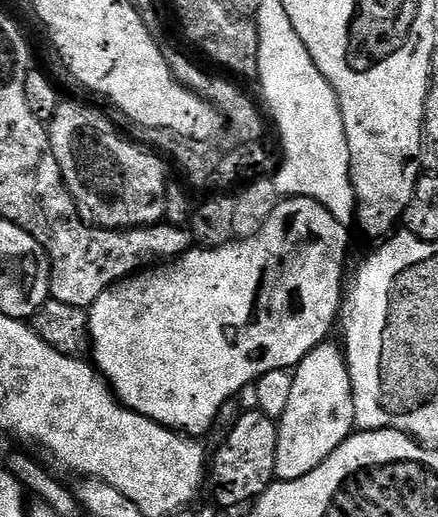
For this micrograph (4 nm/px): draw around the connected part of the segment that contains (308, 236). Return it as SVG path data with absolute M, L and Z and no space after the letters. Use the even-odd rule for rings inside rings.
M291 197L282 200L275 207L275 211L271 211L271 215L265 220L265 226L252 237L234 240L217 249L193 247L188 253L168 263L146 268L117 282L107 291L103 291L103 295L99 295L99 299L95 299L95 303L88 310L91 357L96 368L109 382L109 388L125 408L134 409L147 419L158 421L167 429L180 431L185 435L201 435L197 433L212 427L213 420L221 413L221 405L227 404L229 397L235 396L240 389L245 389L248 385L250 388L263 375L267 375L267 371L292 370L312 349L316 349L328 338L325 336L332 331L336 321L338 324L339 314L343 309L341 280L345 277L345 252L349 249L349 233L345 229L348 229L346 222L335 219L335 215L327 212L319 203L306 197Z

